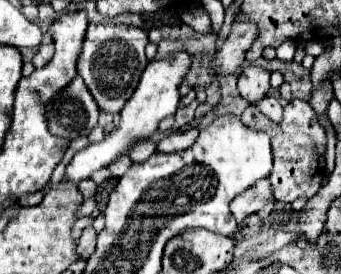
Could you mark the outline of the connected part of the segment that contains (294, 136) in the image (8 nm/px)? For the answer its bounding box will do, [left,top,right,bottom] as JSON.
[241,99,325,203]

